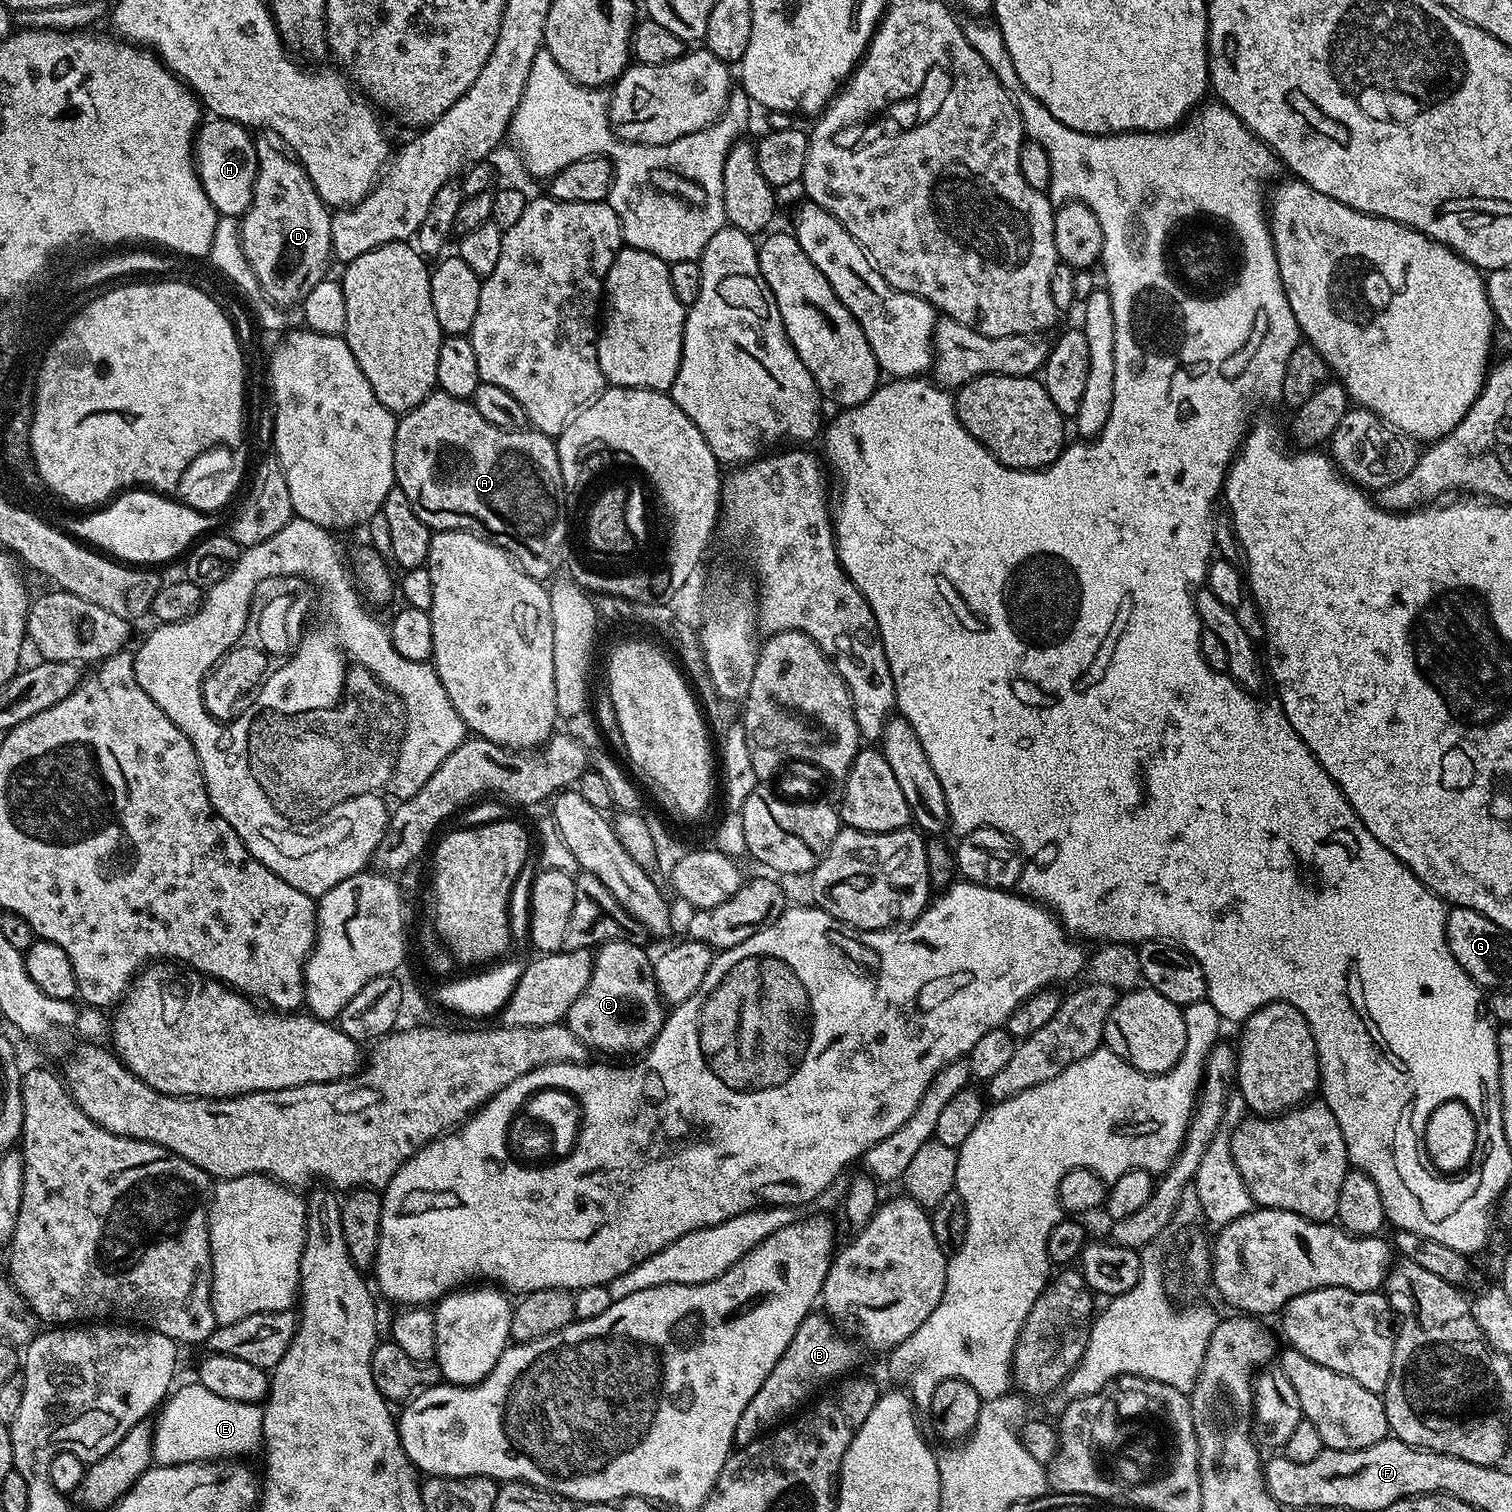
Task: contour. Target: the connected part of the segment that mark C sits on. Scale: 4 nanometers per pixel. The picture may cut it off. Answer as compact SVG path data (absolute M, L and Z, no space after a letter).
M631 939L608 940L595 949L590 982L568 1011L567 1028L593 1053L632 1057L643 1054L652 1047L666 1022L666 1008L652 977L653 961L632 943Z

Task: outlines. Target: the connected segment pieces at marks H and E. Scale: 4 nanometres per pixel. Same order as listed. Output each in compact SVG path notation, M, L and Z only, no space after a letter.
M205 119L194 136L194 163L202 186L206 190L206 198L210 198L217 213L220 216L243 217L244 211L252 206L256 181L256 141L253 133L243 124L236 124L233 120Z
M192 1382L171 1393L159 1409L152 1429L152 1459L157 1465L206 1464L248 1458L264 1438L264 1409L230 1398L218 1398L206 1386Z

